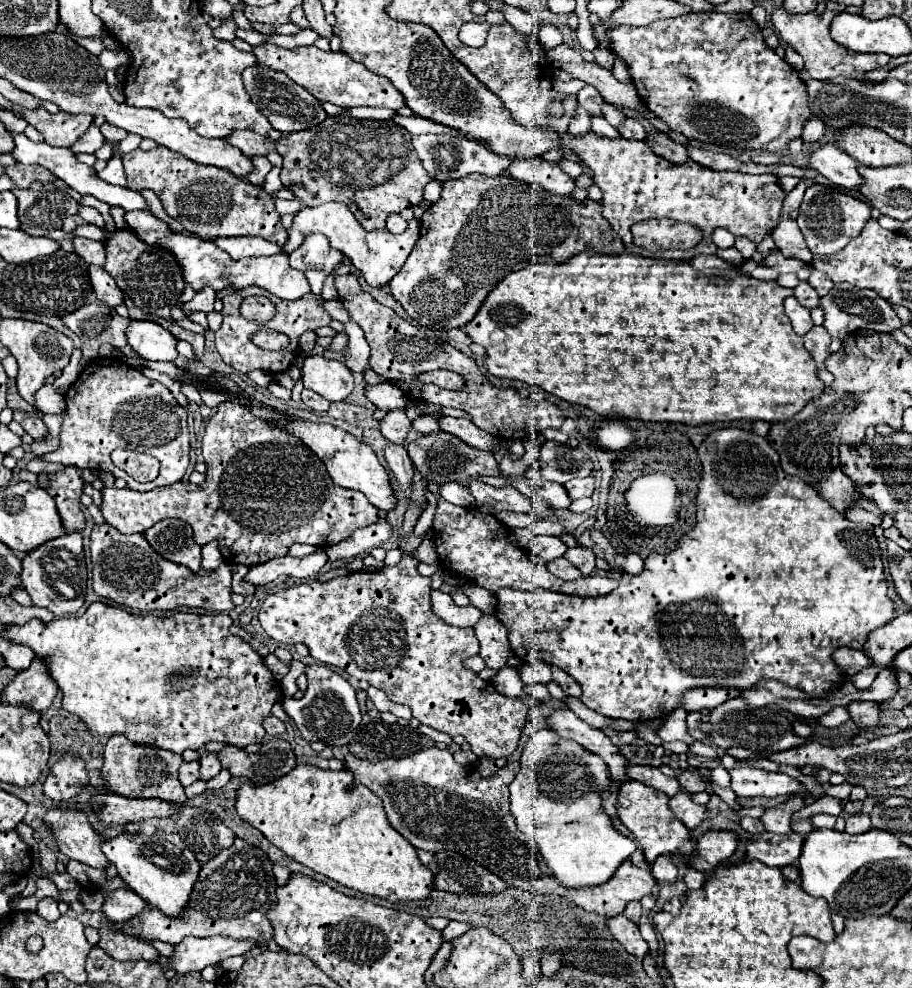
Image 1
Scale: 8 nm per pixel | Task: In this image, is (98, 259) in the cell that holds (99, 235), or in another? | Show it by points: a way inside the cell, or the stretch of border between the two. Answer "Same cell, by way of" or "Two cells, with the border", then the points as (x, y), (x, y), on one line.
Two cells, with the border (74, 237), (85, 237), (86, 239), (93, 239), (94, 241), (103, 242)

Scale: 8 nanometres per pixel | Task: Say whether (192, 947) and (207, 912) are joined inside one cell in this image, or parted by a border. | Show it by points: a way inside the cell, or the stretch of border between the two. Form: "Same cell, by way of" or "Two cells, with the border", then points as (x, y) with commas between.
Two cells, with the border (173, 946), (189, 936), (199, 938), (213, 936), (231, 937), (238, 941), (253, 941), (257, 946)

